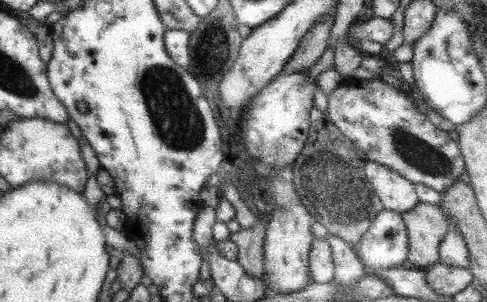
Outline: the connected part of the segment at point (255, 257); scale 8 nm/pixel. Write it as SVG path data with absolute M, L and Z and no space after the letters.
M269 214L268 220L264 222L262 220L262 216L258 216L257 224L252 228L242 230L239 229L238 232L233 234L229 234L228 236L228 243L232 243L237 247L237 254L236 254L236 261L242 265L244 268L244 273L251 278L261 279L262 275L264 274L264 264L262 261L262 240L264 239L265 234L265 226L267 226L267 222L269 222Z

